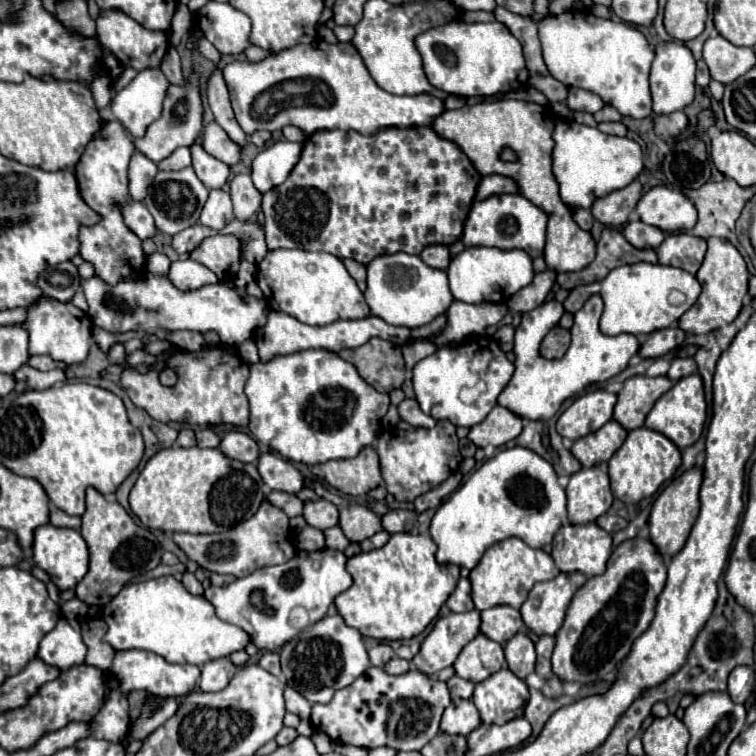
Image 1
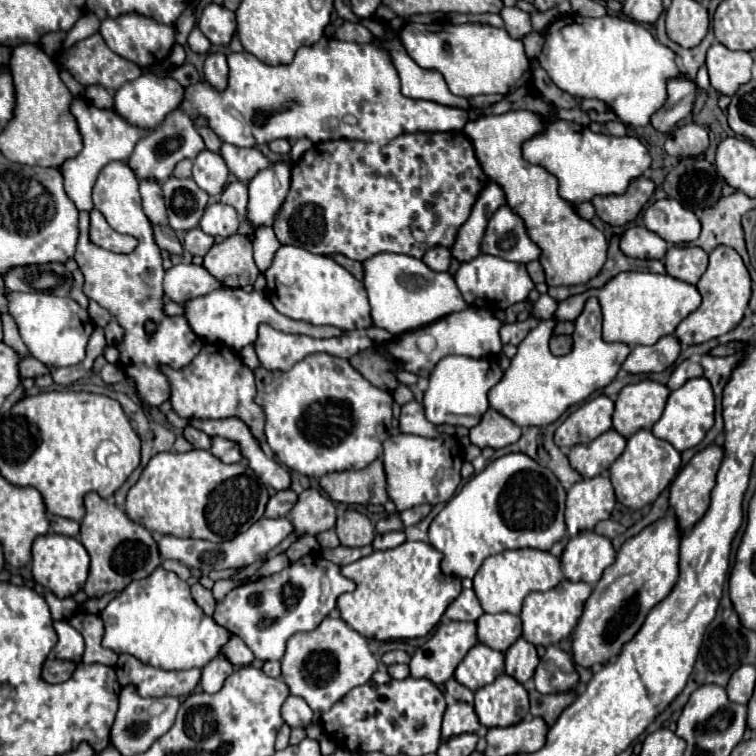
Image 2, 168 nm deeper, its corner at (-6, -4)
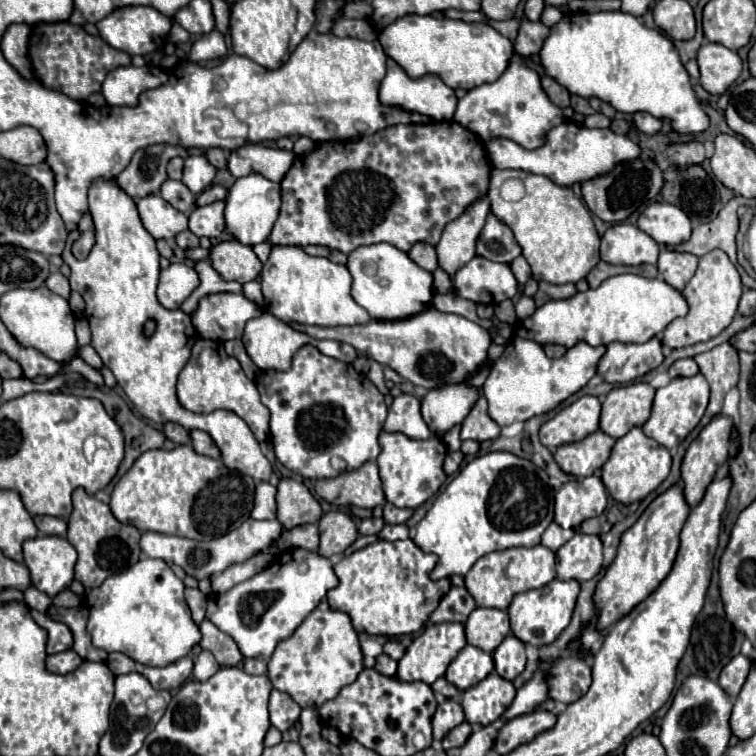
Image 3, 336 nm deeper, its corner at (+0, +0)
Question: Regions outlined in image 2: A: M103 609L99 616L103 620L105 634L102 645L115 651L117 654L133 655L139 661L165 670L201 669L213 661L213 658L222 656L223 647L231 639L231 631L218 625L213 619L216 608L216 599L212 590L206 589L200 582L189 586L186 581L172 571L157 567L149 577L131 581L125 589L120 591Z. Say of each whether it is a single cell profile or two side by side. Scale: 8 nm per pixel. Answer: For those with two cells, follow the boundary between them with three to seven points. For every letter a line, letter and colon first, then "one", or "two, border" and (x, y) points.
A: two, border (191, 586), (189, 590), (192, 599), (207, 614), (212, 616)

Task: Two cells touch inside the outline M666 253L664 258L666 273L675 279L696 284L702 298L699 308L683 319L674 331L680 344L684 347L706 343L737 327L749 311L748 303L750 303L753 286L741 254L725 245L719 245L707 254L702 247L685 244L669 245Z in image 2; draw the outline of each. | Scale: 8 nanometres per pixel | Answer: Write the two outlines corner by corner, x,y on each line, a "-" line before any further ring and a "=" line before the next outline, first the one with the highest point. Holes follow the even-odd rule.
674,244
668,246
666,253
666,273
675,279
696,284
707,270
709,254
702,247
=
719,245
709,253
708,267
696,283
702,302
696,311
683,319
674,334
682,346
706,343
710,339
727,334
739,325
749,311
748,303
752,296
752,279
743,263
741,254
733,248

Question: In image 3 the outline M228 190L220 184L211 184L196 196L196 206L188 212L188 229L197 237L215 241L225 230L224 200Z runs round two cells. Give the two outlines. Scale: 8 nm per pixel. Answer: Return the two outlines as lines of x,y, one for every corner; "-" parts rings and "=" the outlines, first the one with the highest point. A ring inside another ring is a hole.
211,184
210,187
207,187
207,189
204,189
202,193
196,196
196,206
202,207
214,201
225,200
227,192
228,190
220,184
=
224,200
214,201
202,207
195,206
188,212
188,229
197,237
209,237
215,241
225,230

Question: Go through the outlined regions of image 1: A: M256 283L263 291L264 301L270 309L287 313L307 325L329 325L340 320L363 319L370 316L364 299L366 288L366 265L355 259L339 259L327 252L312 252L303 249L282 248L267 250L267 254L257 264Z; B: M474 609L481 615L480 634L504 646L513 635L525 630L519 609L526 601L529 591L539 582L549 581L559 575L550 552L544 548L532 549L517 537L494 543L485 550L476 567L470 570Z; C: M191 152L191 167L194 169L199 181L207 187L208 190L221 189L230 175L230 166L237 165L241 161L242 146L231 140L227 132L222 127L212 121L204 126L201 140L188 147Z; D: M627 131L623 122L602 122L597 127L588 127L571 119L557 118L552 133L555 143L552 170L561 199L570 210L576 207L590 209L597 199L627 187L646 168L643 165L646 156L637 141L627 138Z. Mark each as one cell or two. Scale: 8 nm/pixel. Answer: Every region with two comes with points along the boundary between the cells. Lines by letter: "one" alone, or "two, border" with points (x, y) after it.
A: two, border (342, 259), (344, 268), (363, 292)
B: two, border (518, 610), (507, 604), (498, 604), (484, 608), (480, 612)
C: two, border (199, 141), (212, 156), (229, 166)
D: two, border (595, 127), (606, 133), (626, 136)

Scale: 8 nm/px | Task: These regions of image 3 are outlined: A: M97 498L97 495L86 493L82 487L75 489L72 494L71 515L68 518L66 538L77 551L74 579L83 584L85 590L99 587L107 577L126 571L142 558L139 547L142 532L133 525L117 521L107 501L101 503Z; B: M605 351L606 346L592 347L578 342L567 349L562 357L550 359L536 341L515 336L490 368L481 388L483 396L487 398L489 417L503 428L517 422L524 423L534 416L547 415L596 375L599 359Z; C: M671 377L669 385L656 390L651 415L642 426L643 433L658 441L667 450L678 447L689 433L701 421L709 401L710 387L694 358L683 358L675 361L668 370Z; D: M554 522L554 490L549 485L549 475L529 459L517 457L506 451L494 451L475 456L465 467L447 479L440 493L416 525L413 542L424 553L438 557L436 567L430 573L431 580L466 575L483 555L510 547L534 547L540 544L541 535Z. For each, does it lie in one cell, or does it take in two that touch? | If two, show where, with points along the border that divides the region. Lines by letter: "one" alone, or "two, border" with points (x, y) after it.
A: one
B: one
C: two, border (699, 372), (691, 376), (675, 376), (671, 378)
D: one

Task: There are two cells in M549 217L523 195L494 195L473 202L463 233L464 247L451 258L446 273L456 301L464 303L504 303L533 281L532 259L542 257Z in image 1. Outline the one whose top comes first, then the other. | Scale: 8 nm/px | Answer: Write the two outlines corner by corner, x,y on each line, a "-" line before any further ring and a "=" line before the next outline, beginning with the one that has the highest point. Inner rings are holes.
494,195
483,201
473,202
463,233
460,236
464,247
495,247
503,251
522,249
532,259
542,257
546,242
546,227
549,217
523,195
=
471,246
451,258
446,273
456,301
464,303
504,303
533,281
532,258
522,249
503,251
495,247

